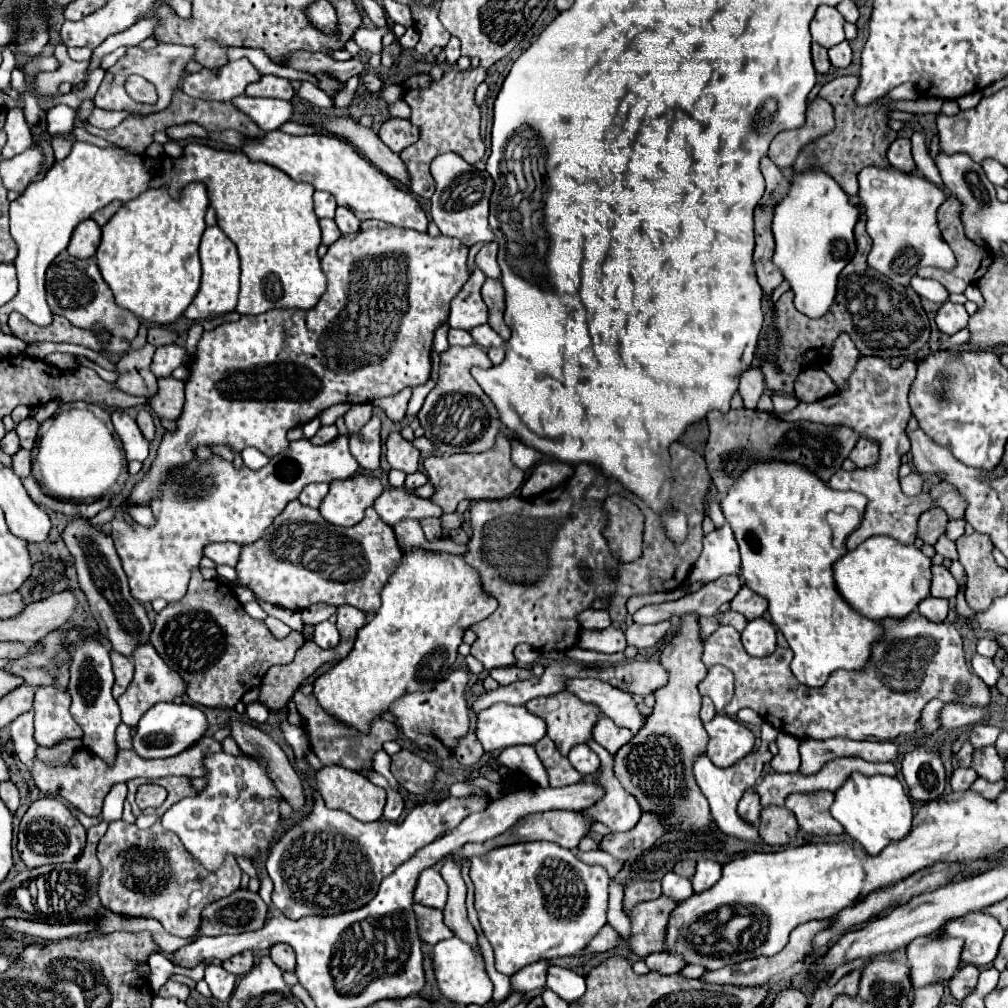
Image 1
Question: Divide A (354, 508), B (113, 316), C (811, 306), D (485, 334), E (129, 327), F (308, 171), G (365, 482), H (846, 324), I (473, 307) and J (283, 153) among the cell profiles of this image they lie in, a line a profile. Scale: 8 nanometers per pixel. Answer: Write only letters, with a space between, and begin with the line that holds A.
A G
B E
C
D
F J
H
I

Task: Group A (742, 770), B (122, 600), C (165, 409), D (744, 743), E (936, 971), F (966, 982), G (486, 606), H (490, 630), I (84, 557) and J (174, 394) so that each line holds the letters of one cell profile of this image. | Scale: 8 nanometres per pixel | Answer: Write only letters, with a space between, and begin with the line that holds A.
A
B I
C J
D
E
F
G
H

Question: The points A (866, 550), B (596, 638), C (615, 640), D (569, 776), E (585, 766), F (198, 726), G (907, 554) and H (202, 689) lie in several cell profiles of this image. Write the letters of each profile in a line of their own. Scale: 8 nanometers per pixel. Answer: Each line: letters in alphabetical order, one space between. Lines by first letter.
A G
B C
D
E
F
H

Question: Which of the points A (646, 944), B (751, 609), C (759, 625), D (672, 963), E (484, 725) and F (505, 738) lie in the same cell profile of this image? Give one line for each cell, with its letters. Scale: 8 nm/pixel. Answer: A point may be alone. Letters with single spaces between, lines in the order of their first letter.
A
B
C
D
E F

